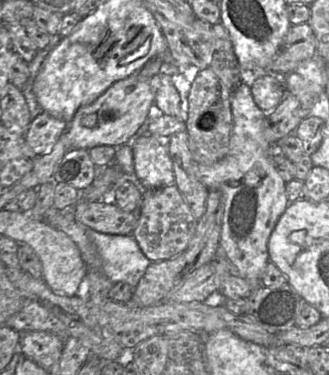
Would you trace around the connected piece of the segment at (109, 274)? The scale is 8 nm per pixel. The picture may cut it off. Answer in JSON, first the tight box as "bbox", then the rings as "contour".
{"bbox":[87,229,152,288],"contour":[[[87,229],[101,261],[101,271],[112,282],[125,282],[135,288],[152,263],[129,235],[104,234]]]}

